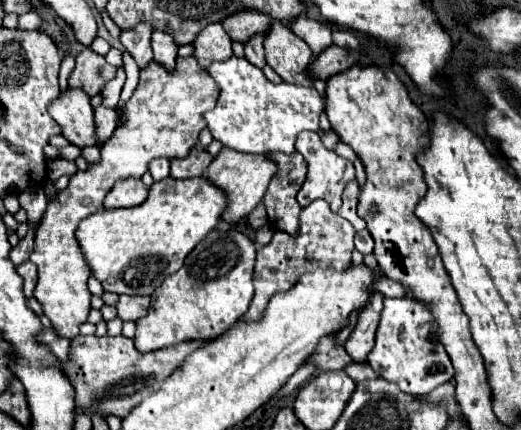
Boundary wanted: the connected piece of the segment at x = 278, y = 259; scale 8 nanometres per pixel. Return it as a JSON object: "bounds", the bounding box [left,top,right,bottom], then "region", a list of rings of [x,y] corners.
{"bounds":[241,200,355,320],"region":[[[315,200],[309,206],[301,210],[301,228],[299,236],[289,236],[285,232],[275,232],[273,240],[257,250],[257,262],[255,262],[255,296],[251,300],[251,306],[247,314],[241,320],[257,320],[261,318],[269,298],[275,292],[285,292],[293,288],[293,282],[299,280],[305,272],[311,272],[315,268],[315,262],[323,262],[323,266],[335,266],[337,270],[349,268],[351,264],[351,252],[353,252],[353,236],[355,228],[345,222],[337,212],[329,210],[329,204],[325,200]]]}

